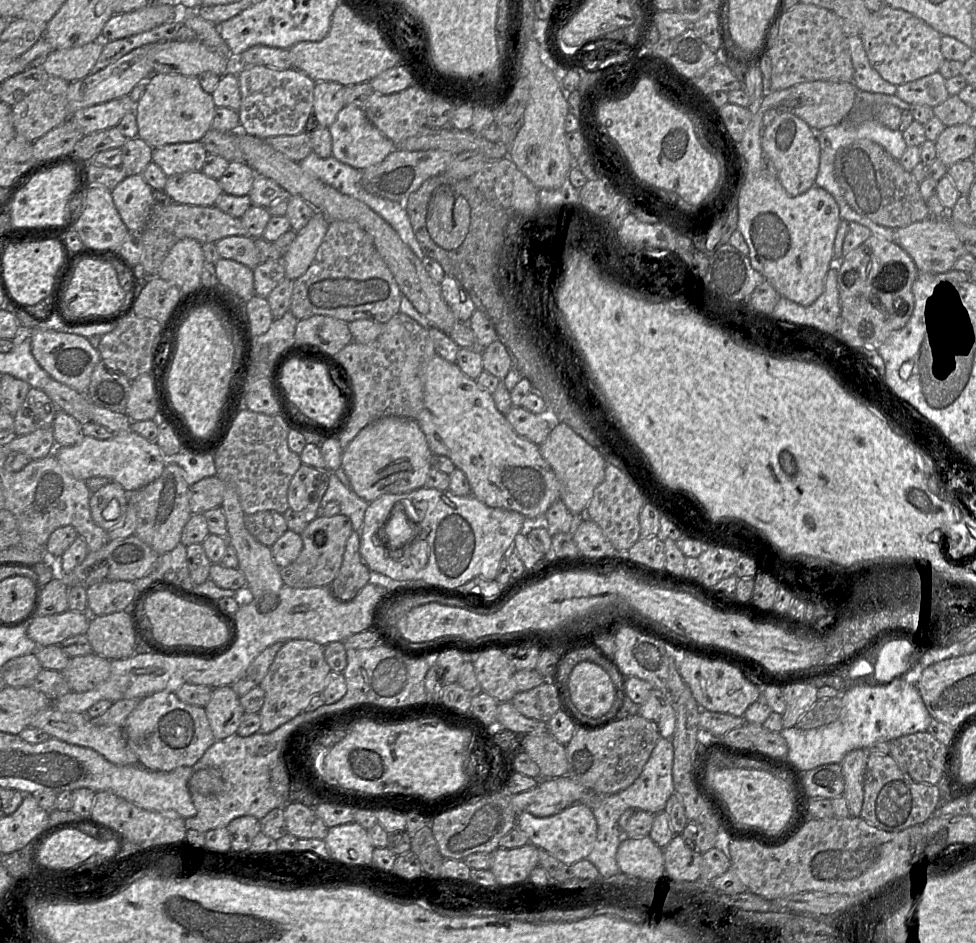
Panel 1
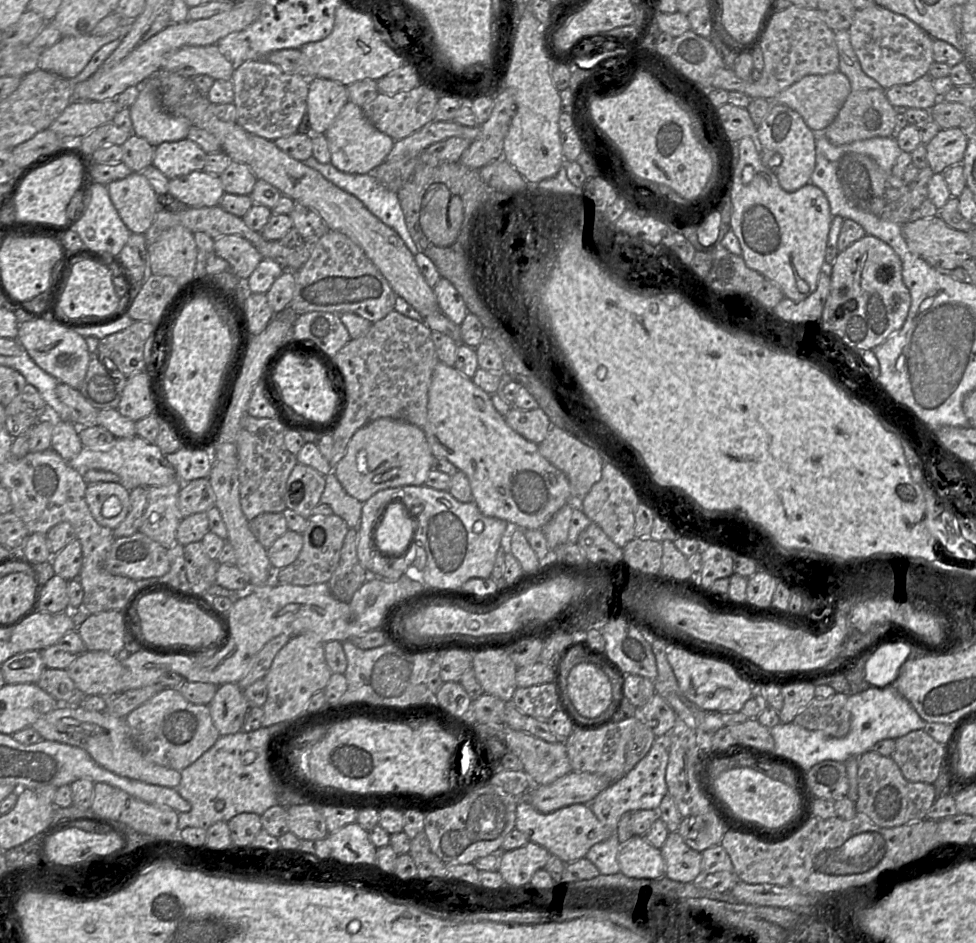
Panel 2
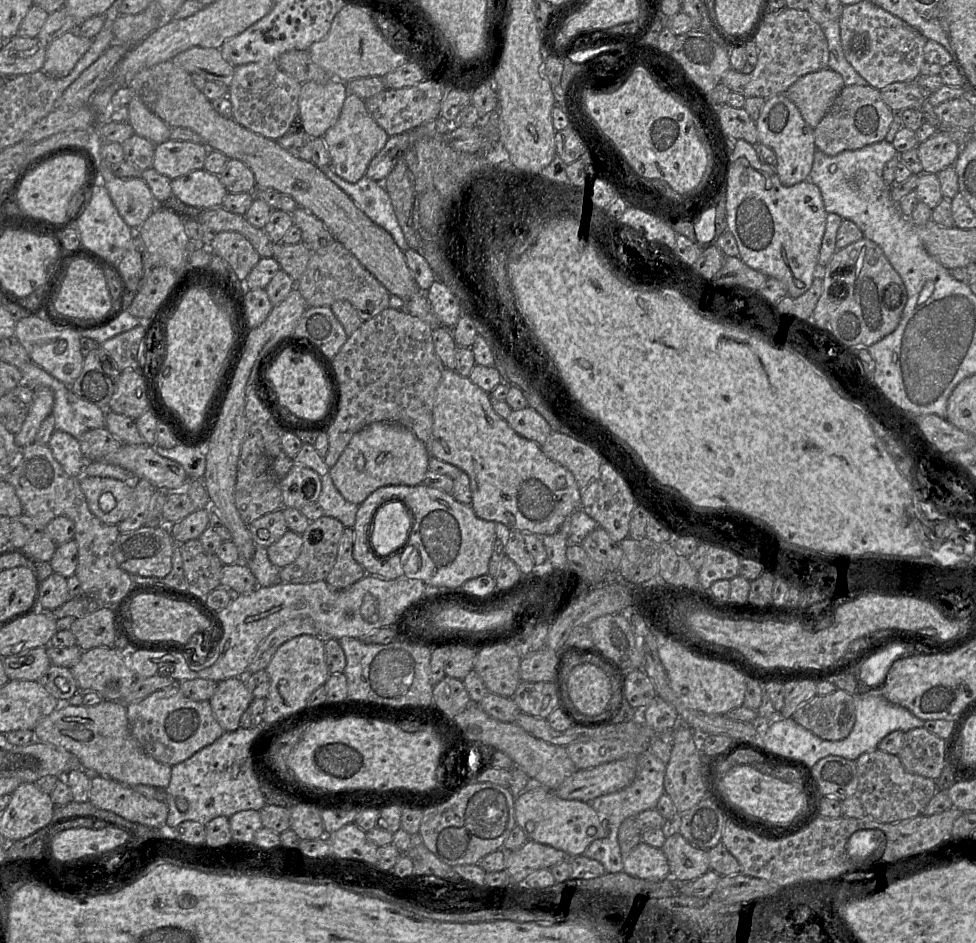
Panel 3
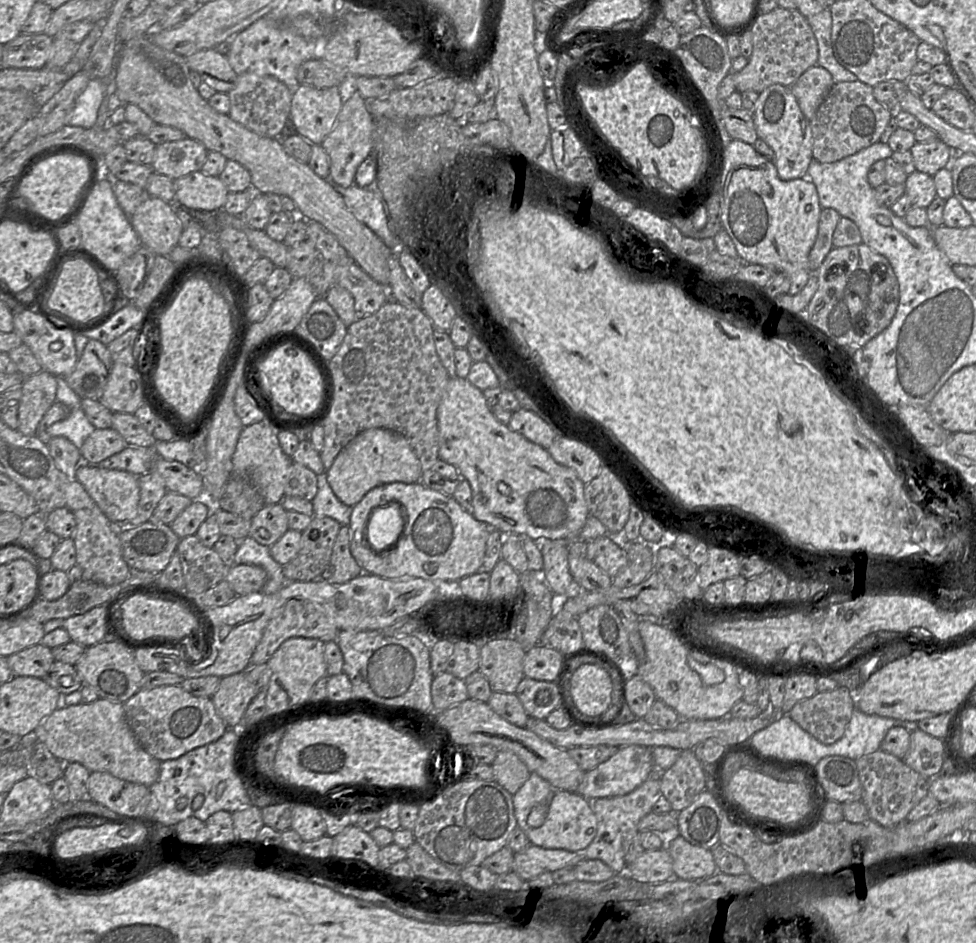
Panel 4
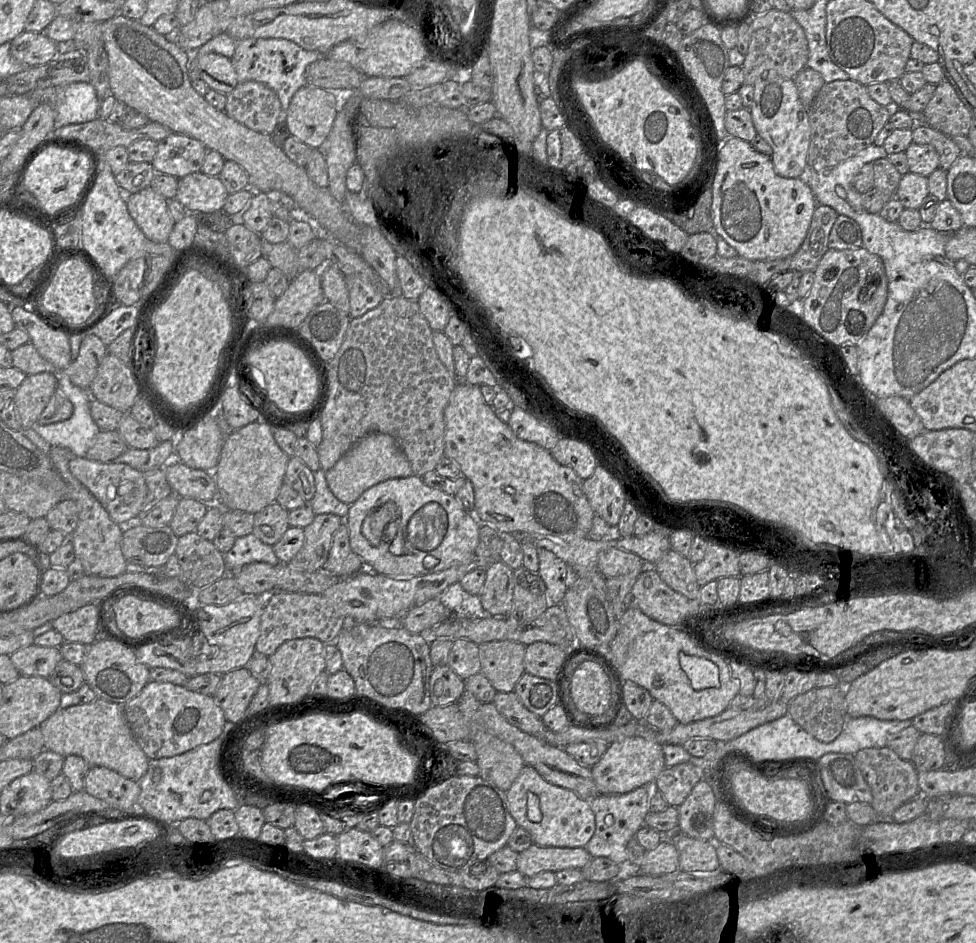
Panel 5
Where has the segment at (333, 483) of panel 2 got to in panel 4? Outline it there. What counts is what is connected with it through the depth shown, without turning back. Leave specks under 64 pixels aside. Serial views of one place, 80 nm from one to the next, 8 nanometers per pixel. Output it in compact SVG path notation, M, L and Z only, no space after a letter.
M326 471L317 475L317 486L317 494L311 501L314 517L329 517L336 520L342 526L348 526L353 507L343 504L336 497L327 481Z

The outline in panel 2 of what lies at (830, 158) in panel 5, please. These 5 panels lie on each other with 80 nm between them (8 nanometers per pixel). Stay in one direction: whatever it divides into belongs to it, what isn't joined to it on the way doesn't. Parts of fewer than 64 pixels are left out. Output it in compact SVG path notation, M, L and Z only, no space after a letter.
M877 89L852 91L840 109L834 121L825 129L827 139L834 145L850 144L866 139L890 137L896 125L897 109L894 108L885 96L885 91Z

